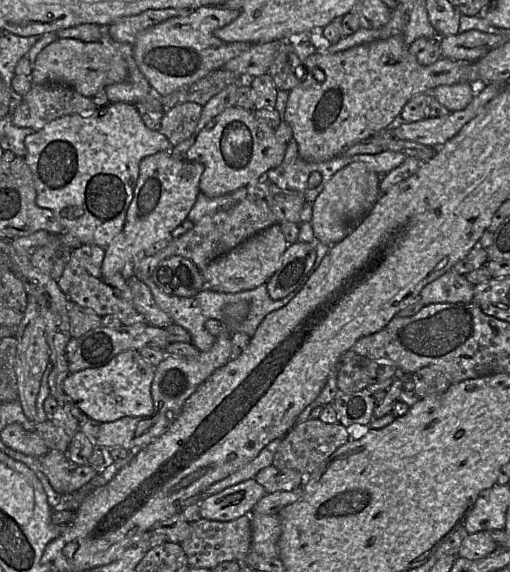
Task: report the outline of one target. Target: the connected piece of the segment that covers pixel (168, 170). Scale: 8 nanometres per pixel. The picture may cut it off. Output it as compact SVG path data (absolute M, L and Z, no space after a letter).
M170 151L145 157L139 166L139 177L122 230L105 248L102 273L111 277L129 272L130 264L156 242L168 238L183 223L200 194L199 182L204 166L186 159L175 159Z

